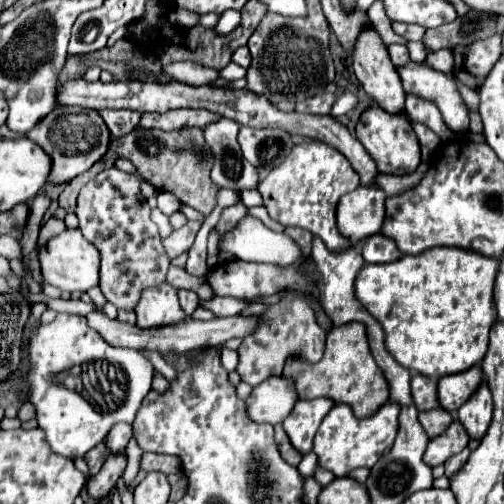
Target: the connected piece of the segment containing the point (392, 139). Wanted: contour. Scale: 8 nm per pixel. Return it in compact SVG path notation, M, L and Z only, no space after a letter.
M371 106L361 114L355 132L357 132L359 142L365 146L369 156L375 160L381 174L401 176L401 174L411 174L417 170L417 166L421 162L419 140L417 140L415 132L411 130L411 124L405 114L389 114L389 112L381 110L379 106Z

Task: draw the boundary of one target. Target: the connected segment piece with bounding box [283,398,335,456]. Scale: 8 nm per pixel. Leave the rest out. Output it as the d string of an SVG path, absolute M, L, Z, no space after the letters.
M329 398L301 400L295 404L293 412L283 420L283 428L297 452L301 452L303 456L311 452L313 436L317 434L321 420L333 406L335 404Z

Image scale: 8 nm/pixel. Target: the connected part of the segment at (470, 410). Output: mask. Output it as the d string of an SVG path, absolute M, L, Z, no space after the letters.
M483 378L473 396L457 410L457 418L465 426L471 438L481 440L491 424L491 412L493 412L491 390L487 386L487 380Z

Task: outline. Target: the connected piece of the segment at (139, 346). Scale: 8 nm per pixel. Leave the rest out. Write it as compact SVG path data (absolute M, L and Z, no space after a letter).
M101 310L89 312L87 316L87 324L89 328L93 328L95 332L99 332L99 336L109 342L111 346L119 346L119 348L133 348L133 350L151 350L151 352L159 352L159 354L167 354L167 352L191 352L191 350L205 350L205 348L213 348L213 346L221 346L225 344L229 338L235 336L247 336L255 324L257 324L257 316L245 318L245 316L233 316L233 318L215 318L209 322L201 322L201 320L193 320L187 318L183 322L177 322L173 326L157 326L157 328L139 328L135 324L123 324L119 320L111 320L107 318Z

